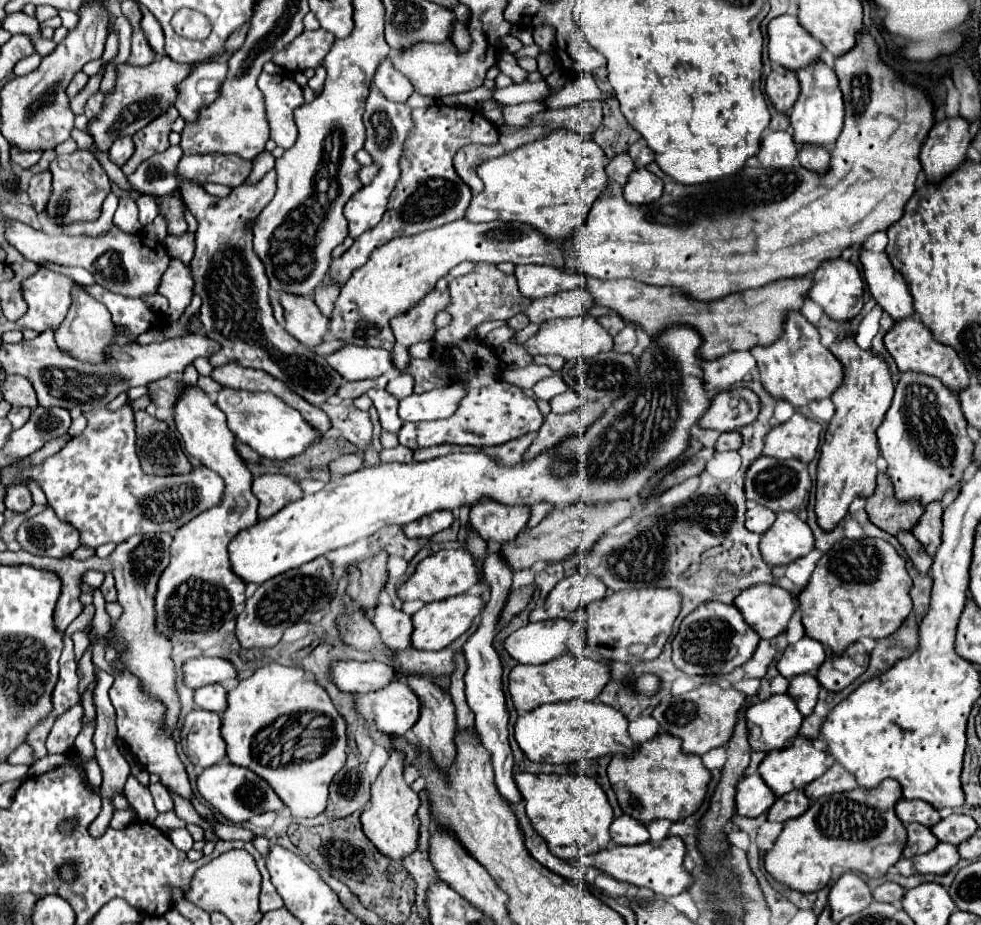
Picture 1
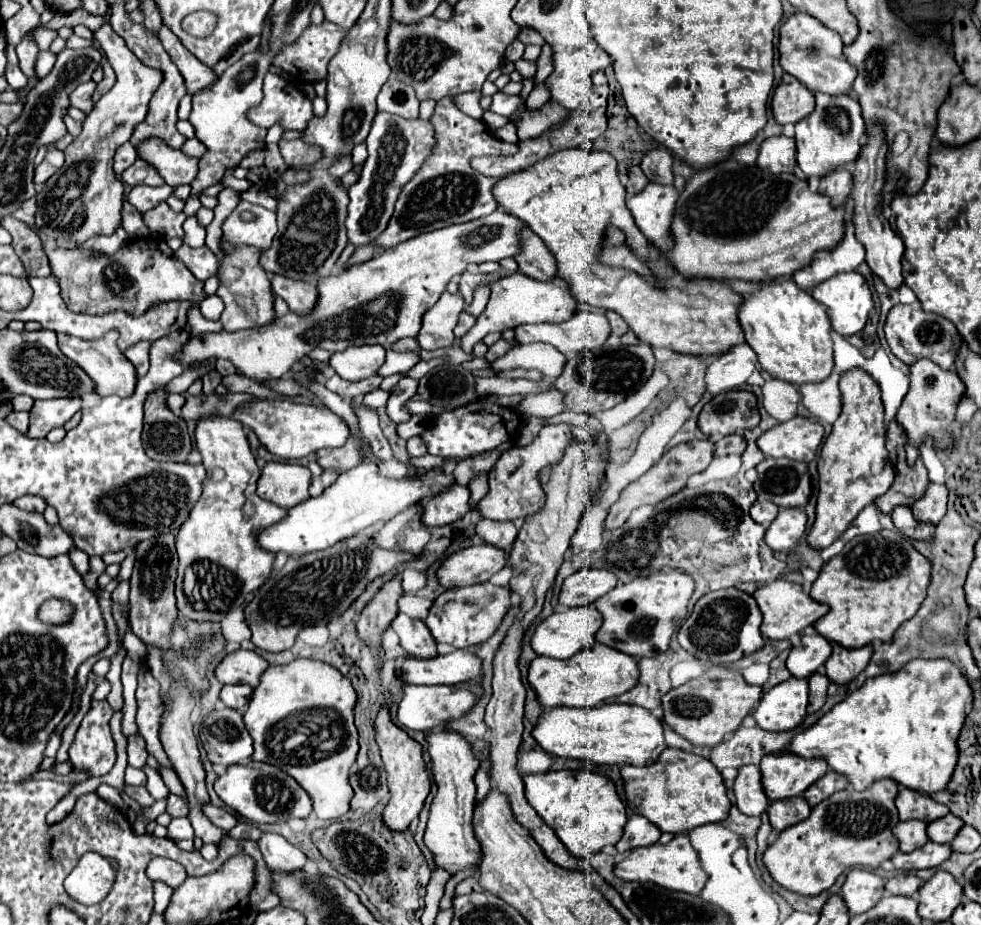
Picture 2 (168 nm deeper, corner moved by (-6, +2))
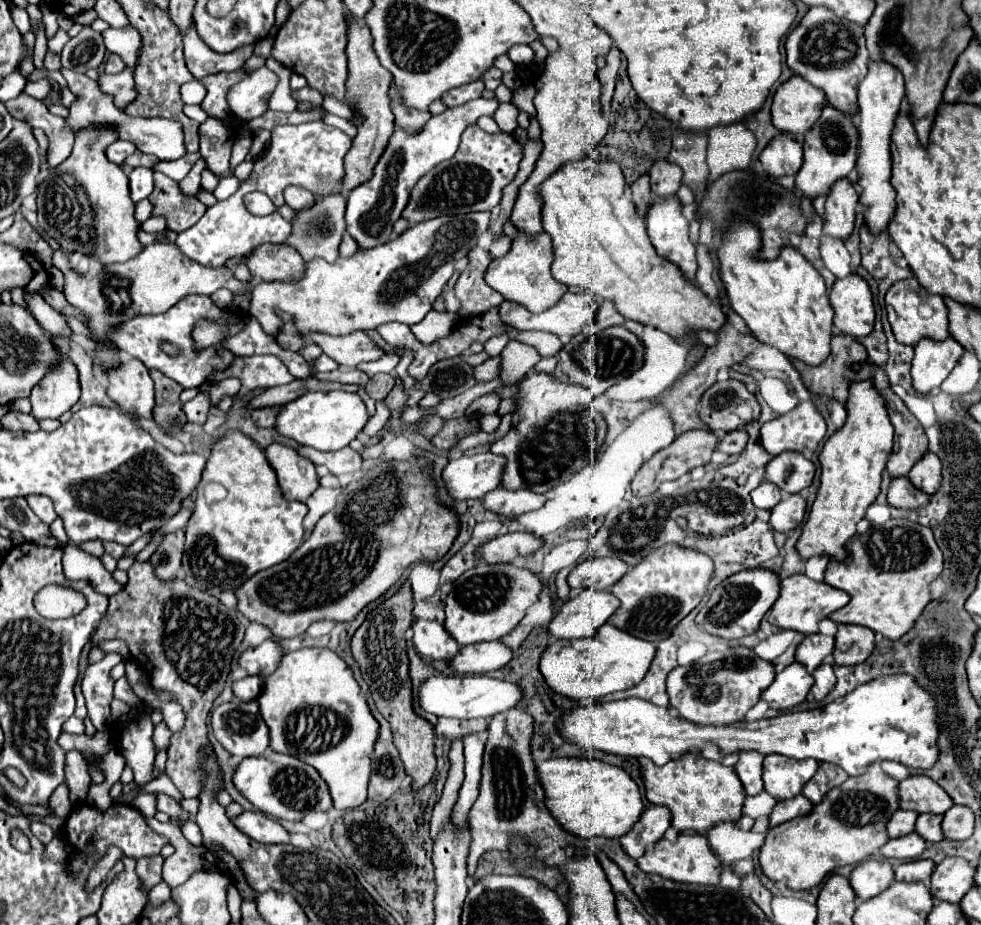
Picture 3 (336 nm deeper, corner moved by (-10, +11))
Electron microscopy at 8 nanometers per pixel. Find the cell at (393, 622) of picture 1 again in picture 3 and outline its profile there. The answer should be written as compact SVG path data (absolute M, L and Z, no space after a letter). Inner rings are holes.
M416 620L412 624L412 632L414 648L422 658L432 662L450 662L460 652L460 644L438 622Z

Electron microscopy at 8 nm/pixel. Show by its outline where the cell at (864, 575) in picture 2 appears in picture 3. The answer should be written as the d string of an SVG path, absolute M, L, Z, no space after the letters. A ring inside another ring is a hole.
M888 520L880 526L872 526L866 534L860 534L856 540L848 544L850 560L836 562L830 560L826 568L824 582L848 592L852 596L850 604L830 614L830 618L838 624L860 624L870 628L876 634L882 634L888 640L900 640L918 620L926 604L932 600L930 582L934 582L942 572L942 550L938 548L934 534L928 526L922 526L914 520Z

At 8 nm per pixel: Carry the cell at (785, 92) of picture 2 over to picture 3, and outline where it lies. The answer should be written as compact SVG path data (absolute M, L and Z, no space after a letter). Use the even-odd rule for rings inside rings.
M792 76L774 94L772 124L784 134L802 138L822 114L824 100L822 90L804 82L802 76Z

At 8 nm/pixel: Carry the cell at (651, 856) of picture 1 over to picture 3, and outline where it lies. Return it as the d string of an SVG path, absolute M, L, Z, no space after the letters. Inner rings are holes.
M680 834L676 842L662 838L654 848L646 850L646 856L642 856L642 860L636 862L646 874L658 874L662 878L686 884L718 884L722 872L720 860L712 854L710 844L702 834Z

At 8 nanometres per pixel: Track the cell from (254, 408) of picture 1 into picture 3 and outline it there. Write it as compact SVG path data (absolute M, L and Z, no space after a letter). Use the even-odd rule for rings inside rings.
M344 390L308 392L306 396L300 396L298 400L284 406L284 410L278 414L276 430L286 438L292 438L294 442L304 446L312 446L316 450L340 450L358 436L366 422L368 410L358 394L350 394Z

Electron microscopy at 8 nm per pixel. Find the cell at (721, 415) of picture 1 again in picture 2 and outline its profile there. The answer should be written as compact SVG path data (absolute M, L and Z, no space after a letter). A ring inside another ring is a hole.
M750 391L720 393L704 405L698 417L698 427L706 435L732 435L740 429L756 427L758 423L758 399Z

